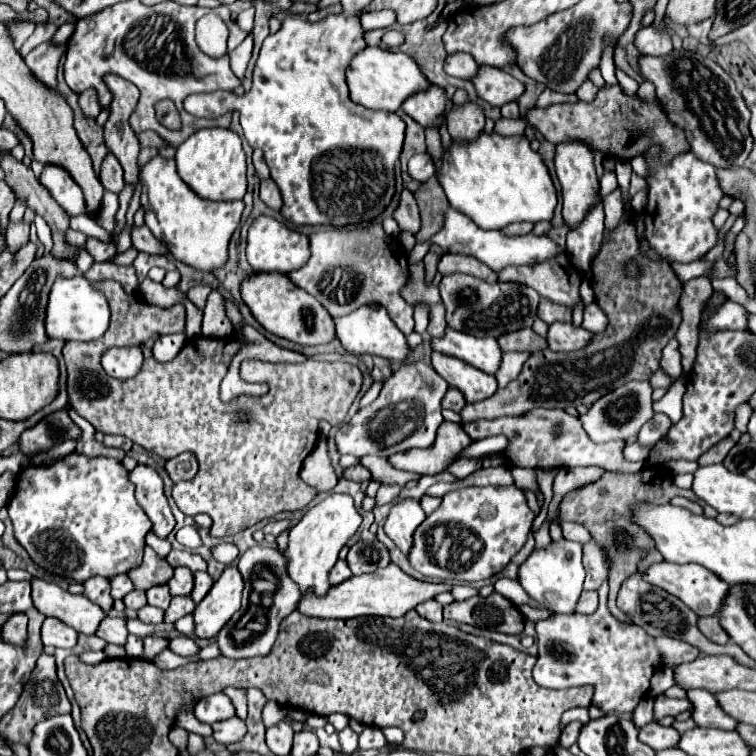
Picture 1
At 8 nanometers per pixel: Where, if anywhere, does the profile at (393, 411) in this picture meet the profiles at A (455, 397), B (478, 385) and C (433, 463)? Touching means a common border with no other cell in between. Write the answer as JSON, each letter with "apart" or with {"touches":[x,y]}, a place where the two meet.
{"A":{"touches":[443,397]},"B":{"touches":[440,376]},"C":{"touches":[419,447]}}

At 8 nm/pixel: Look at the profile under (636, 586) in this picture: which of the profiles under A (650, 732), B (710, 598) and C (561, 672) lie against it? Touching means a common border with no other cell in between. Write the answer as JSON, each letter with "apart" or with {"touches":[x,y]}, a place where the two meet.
{"A":"apart","B":{"touches":[669,593]},"C":{"touches":[668,635]}}

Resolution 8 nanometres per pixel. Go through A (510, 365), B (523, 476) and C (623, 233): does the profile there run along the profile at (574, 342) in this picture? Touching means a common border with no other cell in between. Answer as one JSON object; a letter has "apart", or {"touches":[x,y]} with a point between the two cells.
{"A":"apart","B":"apart","C":{"touches":[571,351]}}

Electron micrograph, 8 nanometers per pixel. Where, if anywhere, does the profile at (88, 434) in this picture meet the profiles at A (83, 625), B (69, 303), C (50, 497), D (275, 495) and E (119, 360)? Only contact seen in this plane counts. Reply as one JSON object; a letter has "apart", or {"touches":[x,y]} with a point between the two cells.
{"A":"apart","B":"apart","C":{"touches":[97,456]},"D":{"touches":[82,417]},"E":"apart"}

